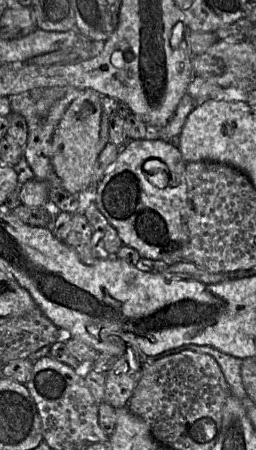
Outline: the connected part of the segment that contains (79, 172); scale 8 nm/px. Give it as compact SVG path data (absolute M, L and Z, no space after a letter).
M91 88L84 89L65 111L52 137L52 165L63 187L70 193L80 193L91 187L93 173L101 153L99 133L102 95Z

